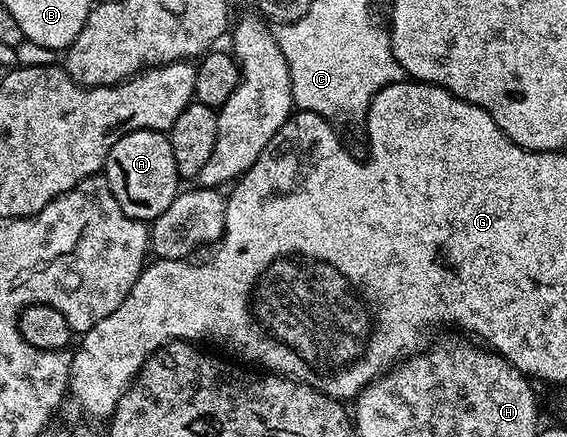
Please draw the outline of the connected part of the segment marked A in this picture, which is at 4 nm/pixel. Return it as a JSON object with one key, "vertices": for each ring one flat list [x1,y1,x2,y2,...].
{"vertices":[[135,130,124,134,118,144,110,148,102,174,107,178,110,192,114,192,114,200,118,200,122,212,145,224,162,216,182,190,178,164,174,164,174,148,163,130]]}

